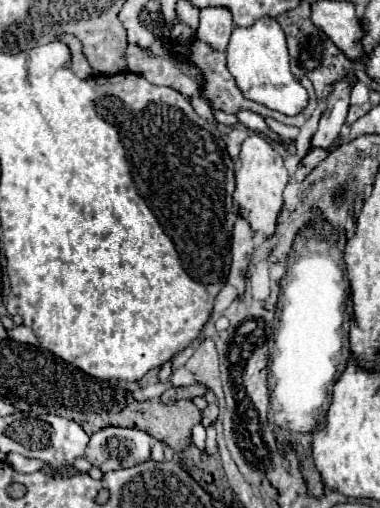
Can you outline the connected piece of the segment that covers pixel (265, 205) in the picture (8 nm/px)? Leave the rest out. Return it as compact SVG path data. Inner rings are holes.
M254 133L242 143L240 161L242 161L242 167L236 171L234 203L242 209L244 217L250 221L252 231L262 231L264 235L272 235L276 217L284 203L282 191L290 181L288 169L284 167L284 159L280 151L266 137L262 137L260 133Z

